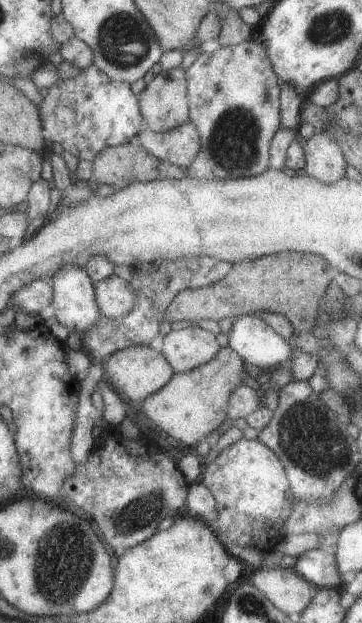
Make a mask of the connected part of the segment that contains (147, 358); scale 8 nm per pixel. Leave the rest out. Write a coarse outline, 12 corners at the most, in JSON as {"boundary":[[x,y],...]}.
{"boundary":[[132,346],[106,361],[106,381],[135,406],[175,377],[162,352]]}

